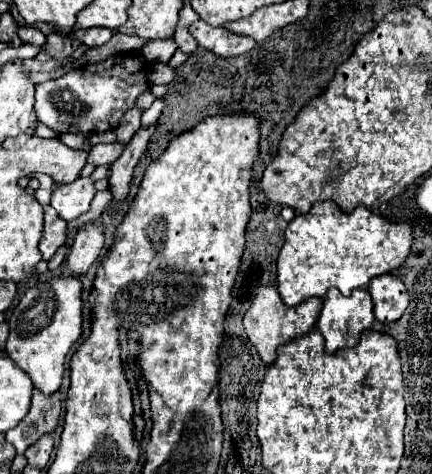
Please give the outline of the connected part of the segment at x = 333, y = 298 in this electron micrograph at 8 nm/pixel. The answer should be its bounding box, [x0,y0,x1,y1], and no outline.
[317,289,375,351]

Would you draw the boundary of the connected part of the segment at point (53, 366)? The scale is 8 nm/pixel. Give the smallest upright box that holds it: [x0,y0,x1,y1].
[5,275,81,395]

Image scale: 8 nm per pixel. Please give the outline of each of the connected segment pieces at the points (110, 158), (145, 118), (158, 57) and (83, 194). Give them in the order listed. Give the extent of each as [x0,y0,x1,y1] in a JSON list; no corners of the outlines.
[[87,141,125,165],[141,98,165,128],[133,37,177,63],[51,177,95,221]]

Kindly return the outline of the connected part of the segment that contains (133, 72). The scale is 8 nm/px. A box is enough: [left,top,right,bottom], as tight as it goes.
[35,55,149,135]

